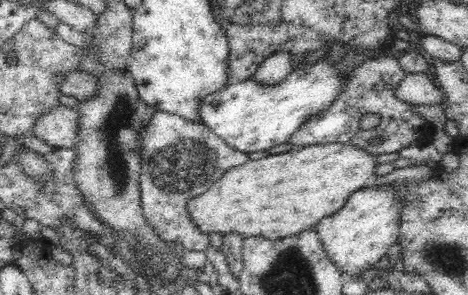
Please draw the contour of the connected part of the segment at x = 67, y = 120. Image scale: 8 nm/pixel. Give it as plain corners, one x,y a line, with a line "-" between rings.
58,104
48,108
34,124
30,134
44,140
54,148
69,148
77,146
80,134
80,113
78,111

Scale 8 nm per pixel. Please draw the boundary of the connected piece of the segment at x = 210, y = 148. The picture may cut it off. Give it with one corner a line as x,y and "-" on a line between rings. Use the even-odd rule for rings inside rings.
156,111
138,132
141,145
141,210
145,222
158,239
182,243
185,250
202,252
208,235
198,229
186,206
201,196
232,167
248,162
248,154
234,150
202,122
194,123
182,116

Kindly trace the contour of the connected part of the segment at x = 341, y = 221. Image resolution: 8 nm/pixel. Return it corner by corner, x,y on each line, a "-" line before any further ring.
391,184
374,187
368,185
350,194
340,211
319,220
314,229
327,258
335,264
343,278
356,279
372,269
374,264
384,262
390,246
398,243
400,213
401,204
393,196

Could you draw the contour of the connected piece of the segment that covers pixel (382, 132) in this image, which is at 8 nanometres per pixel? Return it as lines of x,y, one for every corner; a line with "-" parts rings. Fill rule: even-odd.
378,56
375,59
364,60
356,67
351,76
346,79
336,102
328,110
310,116
310,119
306,120
286,142
292,144
294,148
299,148
306,145
342,141
344,144
352,143
366,148
370,153
376,155
392,154
392,152
398,152
408,146
432,143
432,124
428,123
422,115
414,112
412,105
394,95
394,88
406,76
398,59
392,56
-
368,112
380,114
381,119
378,126
364,130
360,127
360,118
-
372,138
380,138
380,143
370,144

